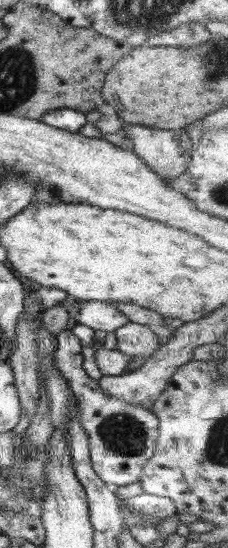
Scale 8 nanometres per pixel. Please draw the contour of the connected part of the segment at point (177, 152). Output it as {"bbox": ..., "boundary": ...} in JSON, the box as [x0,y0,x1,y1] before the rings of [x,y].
{"bbox":[124,124,191,180],"boundary":[[[124,124],[125,139],[132,143],[132,152],[138,155],[148,168],[164,180],[174,180],[185,173],[191,159],[191,140],[186,129],[161,130],[143,125]]]}

